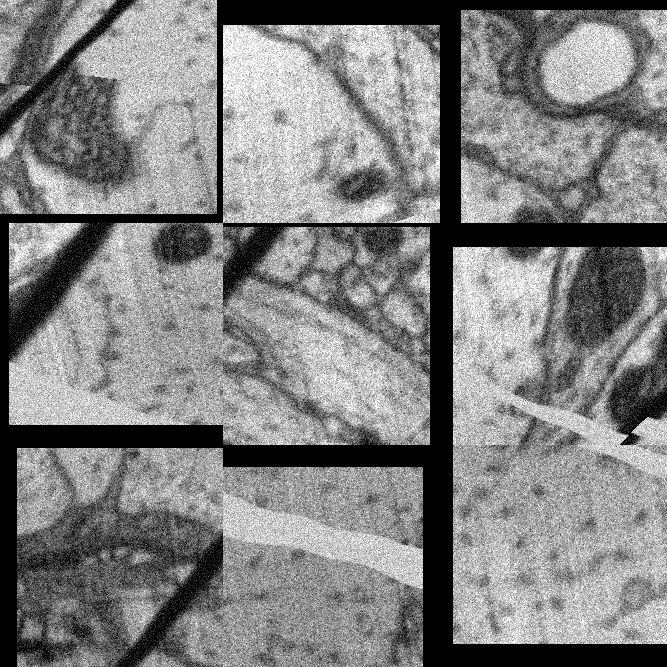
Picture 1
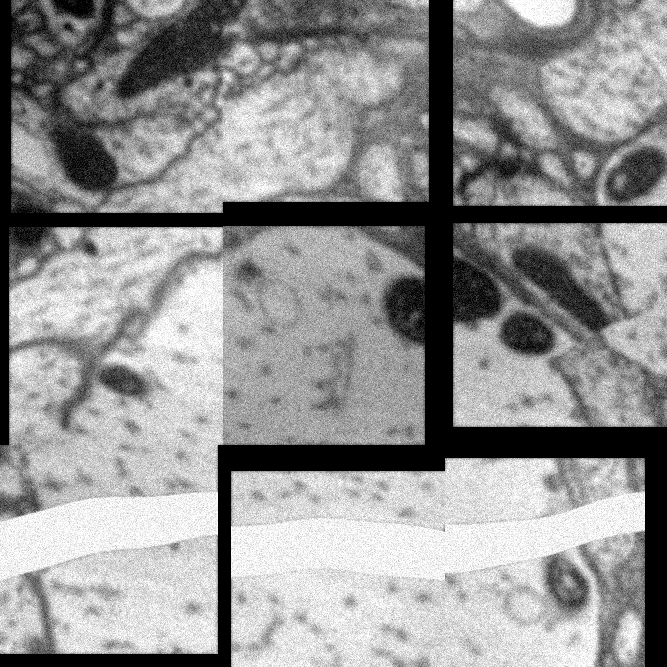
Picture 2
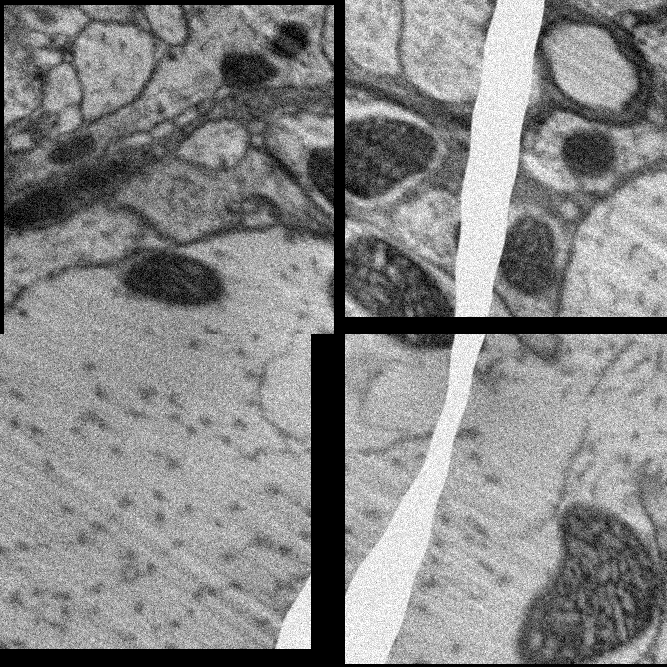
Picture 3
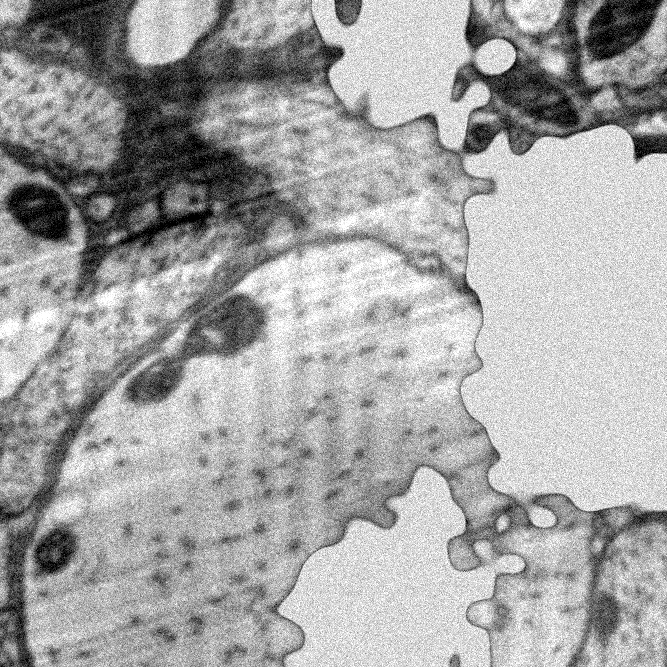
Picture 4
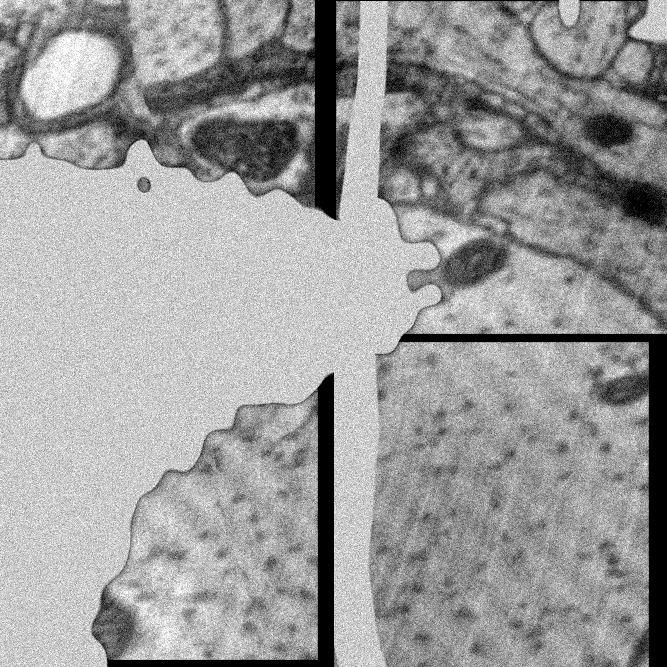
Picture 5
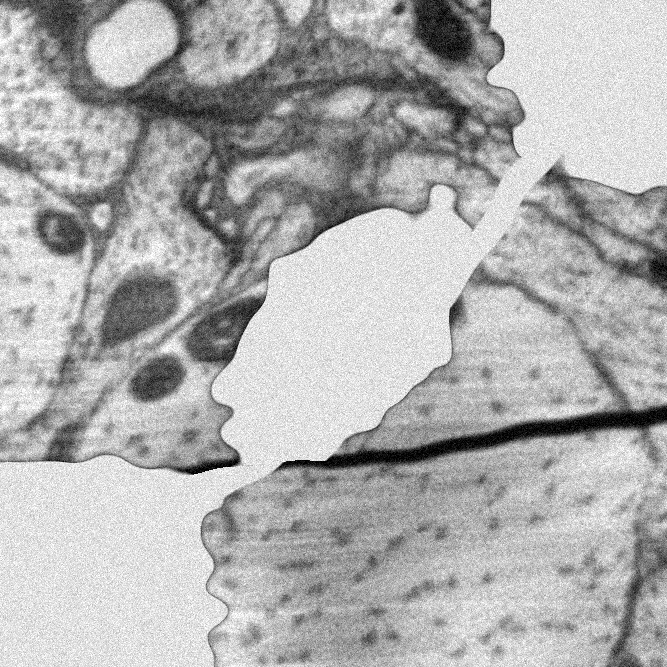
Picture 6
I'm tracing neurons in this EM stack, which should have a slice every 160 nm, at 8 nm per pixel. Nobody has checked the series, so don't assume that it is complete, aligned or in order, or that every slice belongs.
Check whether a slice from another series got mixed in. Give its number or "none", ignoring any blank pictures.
none

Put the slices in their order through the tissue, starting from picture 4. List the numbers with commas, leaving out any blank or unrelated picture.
4, 2, 6, 1, 5, 3

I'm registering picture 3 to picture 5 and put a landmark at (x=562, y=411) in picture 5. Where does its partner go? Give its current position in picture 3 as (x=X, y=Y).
(x=53, y=397)

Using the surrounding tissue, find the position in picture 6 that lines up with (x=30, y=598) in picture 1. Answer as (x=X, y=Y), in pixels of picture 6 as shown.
(x=235, y=164)

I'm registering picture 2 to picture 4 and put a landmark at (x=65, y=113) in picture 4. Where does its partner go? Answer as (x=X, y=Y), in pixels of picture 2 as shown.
(x=623, y=68)

